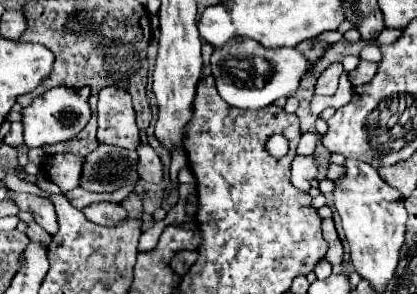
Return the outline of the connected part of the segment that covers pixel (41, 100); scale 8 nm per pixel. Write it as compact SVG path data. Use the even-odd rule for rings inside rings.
M58 86L58 88L44 92L42 96L36 96L32 100L32 104L22 108L22 112L20 112L22 126L24 126L24 144L28 148L40 148L40 146L64 142L64 140L70 140L72 136L76 136L90 120L88 96L90 96L88 86L80 88L80 90Z

